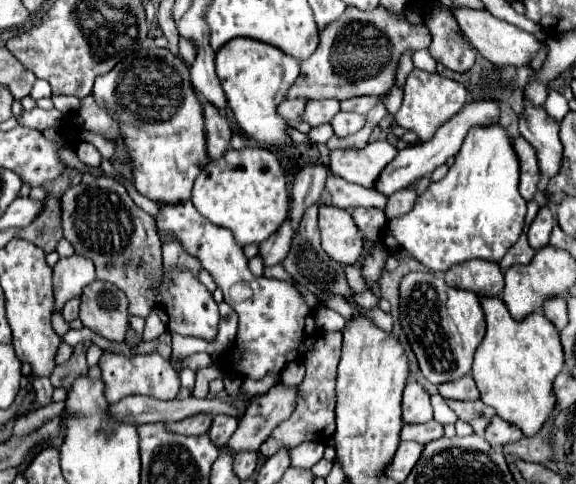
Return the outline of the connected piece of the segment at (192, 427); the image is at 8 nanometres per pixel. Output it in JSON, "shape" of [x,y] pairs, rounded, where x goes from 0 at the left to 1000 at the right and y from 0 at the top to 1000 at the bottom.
{"shape":[[[339,855],[332,864],[321,864],[321,868],[290,876],[290,880],[293,880],[293,888],[300,888],[307,897],[332,901],[332,897],[352,897],[352,893],[359,893],[363,880],[366,880],[366,872],[370,872],[366,855]]]}

